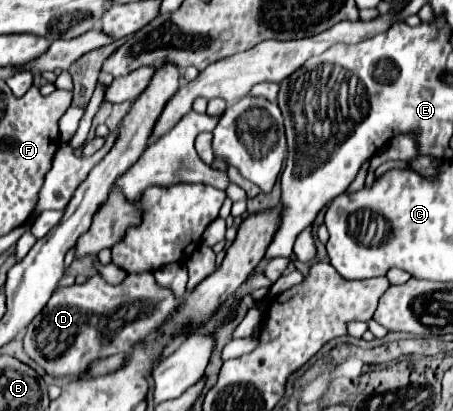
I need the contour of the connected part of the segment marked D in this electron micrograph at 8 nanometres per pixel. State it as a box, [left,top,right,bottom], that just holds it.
[23,272,183,378]

